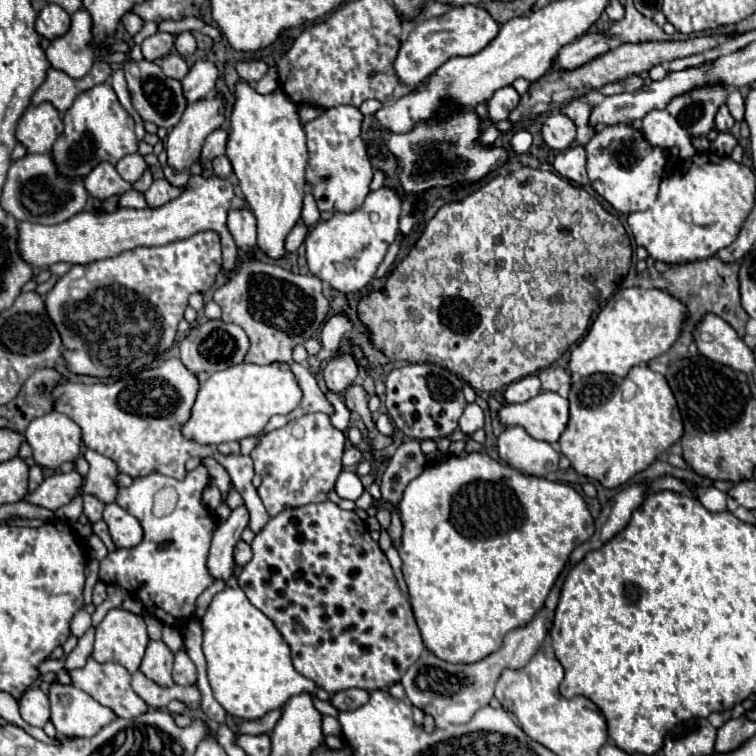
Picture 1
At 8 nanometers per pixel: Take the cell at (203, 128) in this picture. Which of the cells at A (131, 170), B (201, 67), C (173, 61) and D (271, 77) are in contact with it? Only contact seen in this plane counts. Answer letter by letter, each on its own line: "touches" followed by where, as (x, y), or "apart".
A: apart
B: touches (200, 99)
C: apart
D: apart

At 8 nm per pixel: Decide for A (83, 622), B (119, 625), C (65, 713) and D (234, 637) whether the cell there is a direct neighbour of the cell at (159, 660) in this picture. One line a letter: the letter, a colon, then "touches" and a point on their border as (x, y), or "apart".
A: apart
B: touches (143, 654)
C: apart
D: apart

